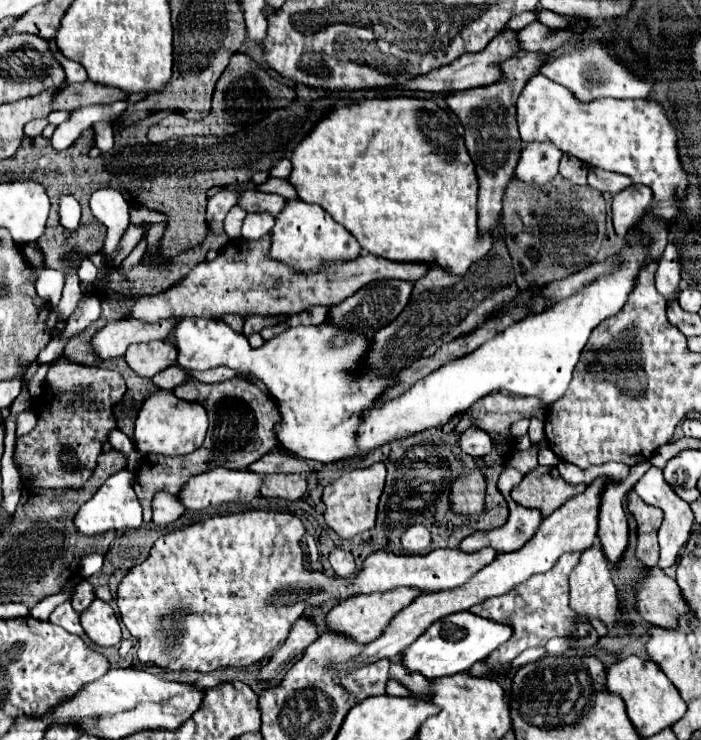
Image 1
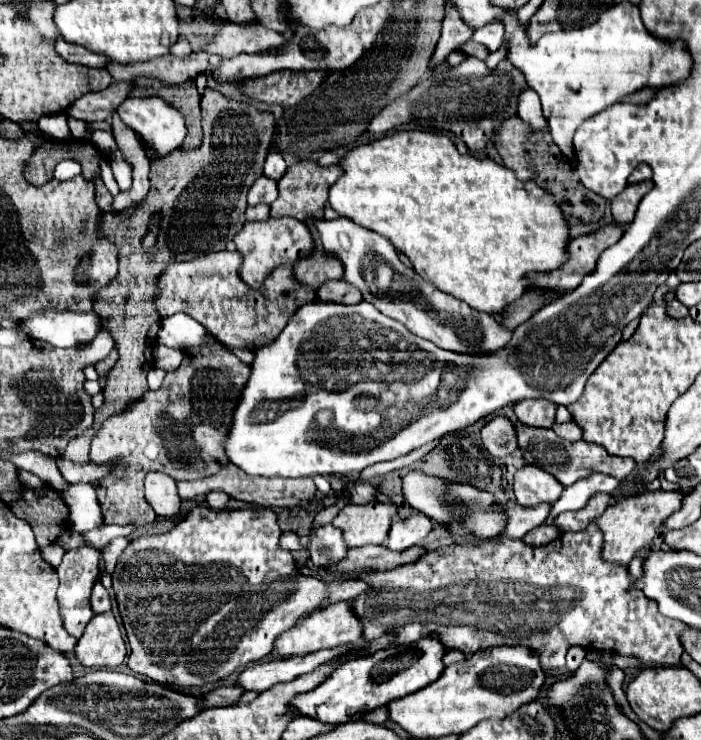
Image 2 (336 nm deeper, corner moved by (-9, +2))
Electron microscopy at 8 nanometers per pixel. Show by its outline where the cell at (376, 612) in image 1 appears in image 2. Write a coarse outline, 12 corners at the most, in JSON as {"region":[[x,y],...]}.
{"region":[[352,602],[330,604],[276,638],[300,656],[364,636]]}

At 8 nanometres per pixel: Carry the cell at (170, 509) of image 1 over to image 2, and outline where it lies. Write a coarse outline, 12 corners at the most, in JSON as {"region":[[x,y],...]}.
{"region":[[148,472],[146,500],[158,516],[180,512],[176,480]]}

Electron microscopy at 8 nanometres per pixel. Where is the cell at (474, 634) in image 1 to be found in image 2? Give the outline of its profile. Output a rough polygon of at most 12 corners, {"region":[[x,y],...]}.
{"region":[[436,634],[344,662],[296,696],[300,714],[350,722],[432,684]]}

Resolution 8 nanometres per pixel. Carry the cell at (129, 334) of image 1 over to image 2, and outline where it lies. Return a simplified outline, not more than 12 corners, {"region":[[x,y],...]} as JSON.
{"region":[[242,256],[170,264],[160,318],[184,312],[228,348],[258,350],[316,298],[280,266],[252,290]]}

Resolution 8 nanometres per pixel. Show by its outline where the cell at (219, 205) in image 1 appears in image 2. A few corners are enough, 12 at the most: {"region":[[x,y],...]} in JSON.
{"region":[[260,176],[248,192],[248,204],[272,204],[278,184]]}

